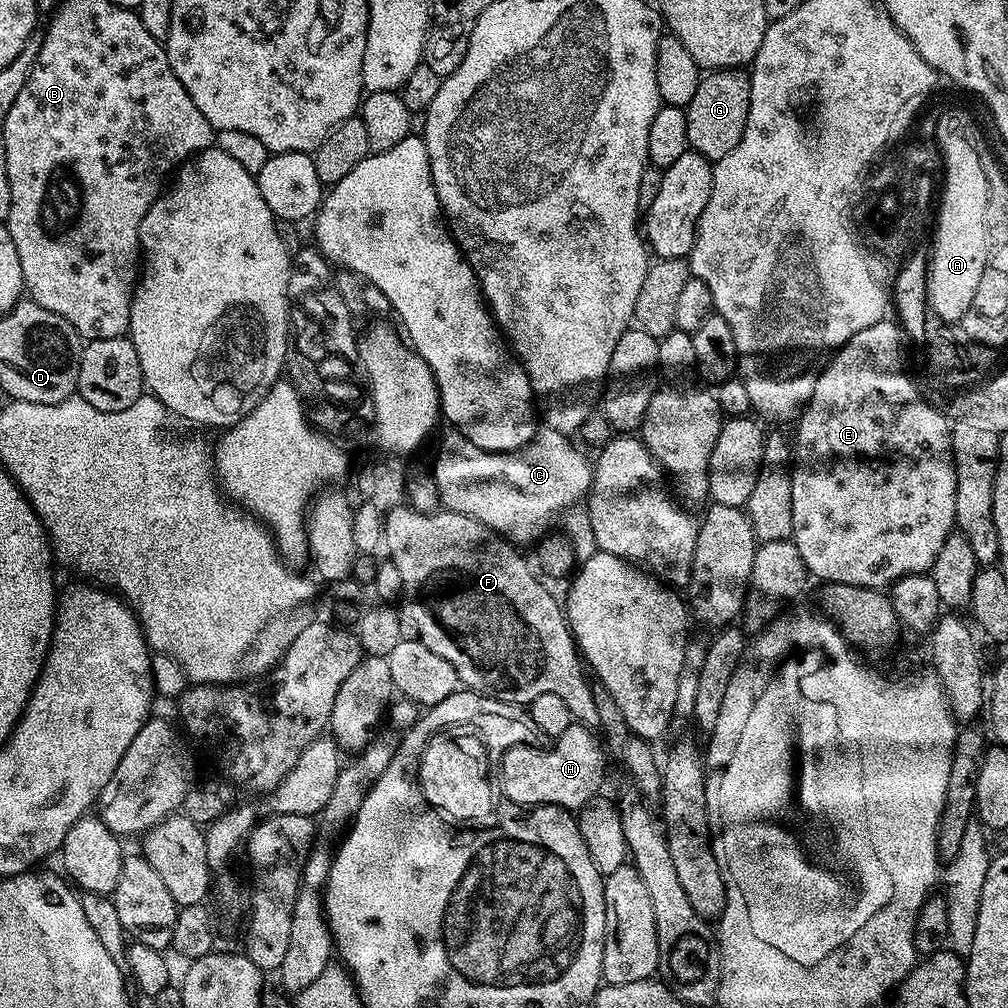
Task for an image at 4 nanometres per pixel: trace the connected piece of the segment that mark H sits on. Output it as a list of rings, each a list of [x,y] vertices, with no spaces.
[[[573,722],[562,735],[555,737],[552,749],[536,760],[536,773],[528,784],[531,803],[553,804],[559,808],[579,810],[596,799],[604,780],[605,749],[602,740],[593,729]]]

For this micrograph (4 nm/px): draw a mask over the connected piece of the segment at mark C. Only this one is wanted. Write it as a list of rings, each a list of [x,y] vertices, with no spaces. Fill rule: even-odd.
[[[547,426],[537,431],[536,437],[518,452],[487,452],[461,432],[448,430],[440,440],[440,449],[436,452],[436,468],[434,475],[438,482],[440,503],[447,511],[466,514],[478,522],[482,522],[505,540],[525,546],[539,541],[552,527],[552,519],[563,514],[567,508],[587,497],[592,486],[593,465],[571,444],[569,437],[563,432],[556,432]]]

